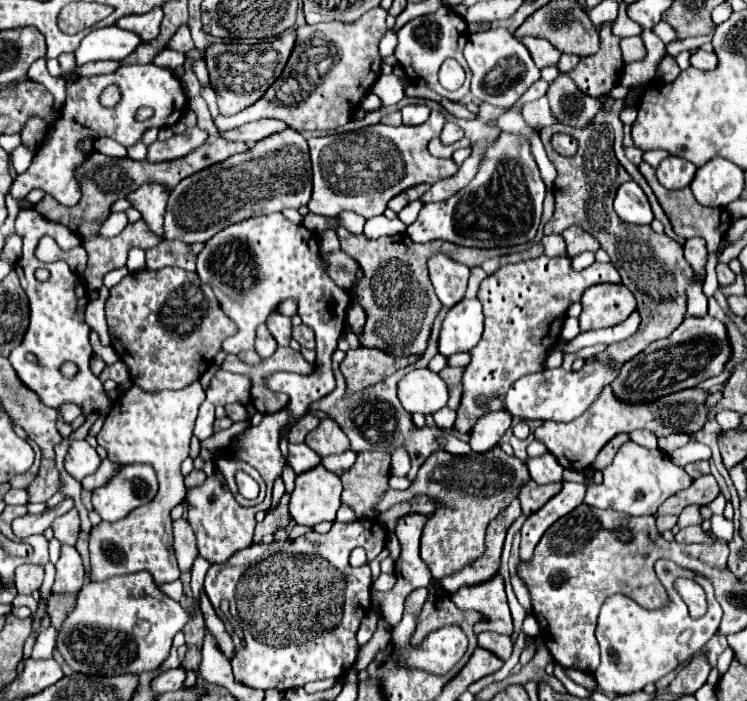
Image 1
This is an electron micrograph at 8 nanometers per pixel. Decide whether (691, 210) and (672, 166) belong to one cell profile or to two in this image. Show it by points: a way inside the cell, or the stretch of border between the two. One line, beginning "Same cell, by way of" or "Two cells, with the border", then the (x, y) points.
Two cells, with the border (655, 169), (658, 182), (664, 188), (676, 191), (690, 187)

